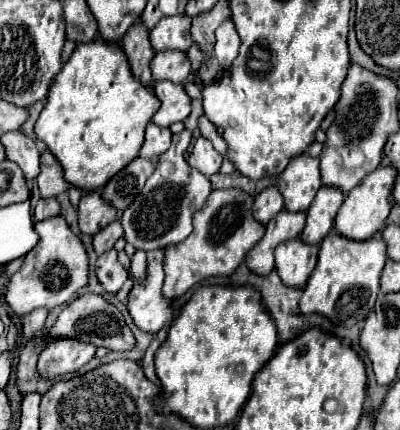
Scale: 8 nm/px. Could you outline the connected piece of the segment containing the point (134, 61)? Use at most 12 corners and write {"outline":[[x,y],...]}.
{"outline":[[134,24],[122,38],[132,76],[152,84],[148,30]]}

